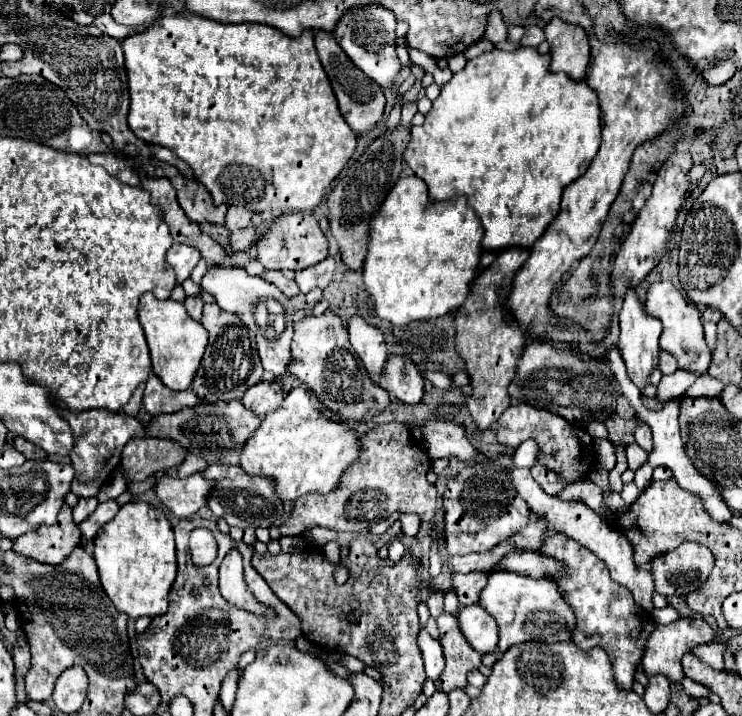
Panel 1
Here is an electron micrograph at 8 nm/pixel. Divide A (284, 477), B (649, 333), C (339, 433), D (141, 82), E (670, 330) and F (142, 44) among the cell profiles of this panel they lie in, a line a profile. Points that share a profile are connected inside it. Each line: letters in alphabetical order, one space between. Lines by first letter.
A C
B
D F
E

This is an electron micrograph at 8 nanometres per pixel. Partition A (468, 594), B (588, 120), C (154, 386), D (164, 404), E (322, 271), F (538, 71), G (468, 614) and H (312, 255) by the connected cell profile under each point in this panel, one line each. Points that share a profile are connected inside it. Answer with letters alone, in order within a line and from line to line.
A
B F
C D
E
G
H

